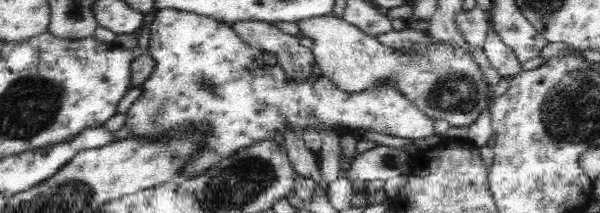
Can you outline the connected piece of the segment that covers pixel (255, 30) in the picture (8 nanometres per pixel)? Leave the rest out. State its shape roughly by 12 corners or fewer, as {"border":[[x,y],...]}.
{"border":[[232,22],[249,46],[273,53],[288,79],[308,79],[314,48],[271,23]]}

